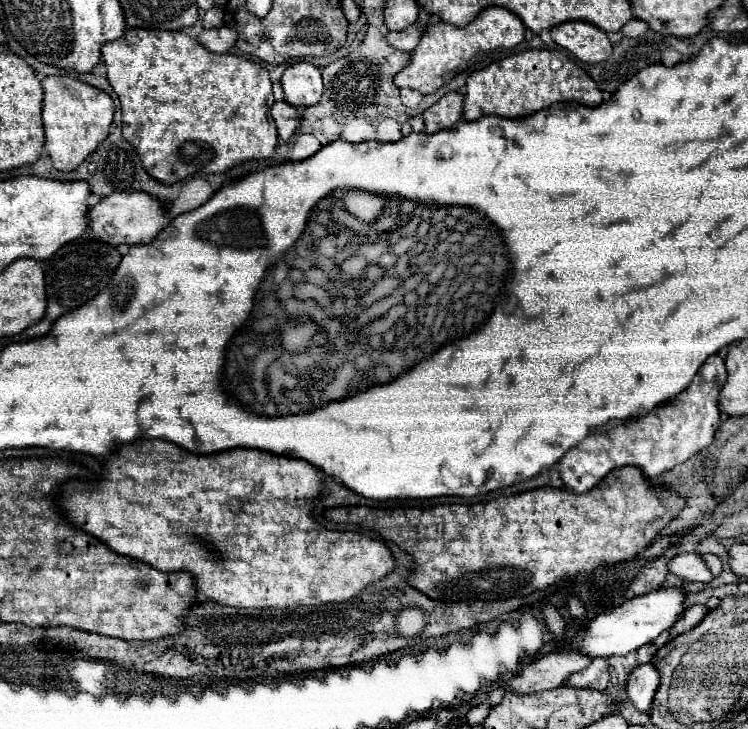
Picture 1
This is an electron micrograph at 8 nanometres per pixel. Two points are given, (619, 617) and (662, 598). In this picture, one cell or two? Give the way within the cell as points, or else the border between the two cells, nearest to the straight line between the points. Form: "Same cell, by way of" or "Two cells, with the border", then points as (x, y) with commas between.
Same cell, by way of (643, 616)

